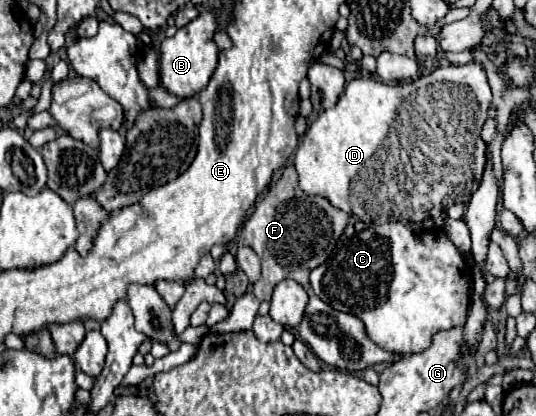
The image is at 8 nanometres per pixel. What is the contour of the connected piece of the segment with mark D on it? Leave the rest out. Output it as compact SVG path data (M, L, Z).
M480 63L436 67L432 73L422 75L418 81L410 81L410 83L388 85L388 83L380 83L380 81L374 81L374 79L352 79L346 85L340 101L332 109L326 109L324 113L320 113L310 123L306 135L300 139L300 145L298 145L296 155L294 155L294 165L296 165L298 177L300 177L300 189L308 195L320 195L320 197L328 199L336 209L348 213L356 221L380 223L380 225L382 223L394 223L394 221L420 223L420 221L424 221L432 215L440 217L454 203L468 205L468 201L474 193L474 181L480 185L480 177L482 177L484 165L486 165L486 145L484 145L484 139L480 137L480 129L484 127L484 121L488 119L490 107L492 107L492 93L490 93L490 85L488 85L488 79L486 79L486 71L482 69Z

